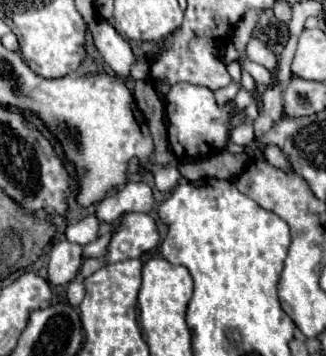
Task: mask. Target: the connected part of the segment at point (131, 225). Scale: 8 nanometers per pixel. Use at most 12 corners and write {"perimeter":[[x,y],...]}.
{"perimeter":[[125,213],[107,253],[87,259],[69,283],[69,303],[83,299],[83,279],[107,263],[155,249],[159,231],[147,213]]}

